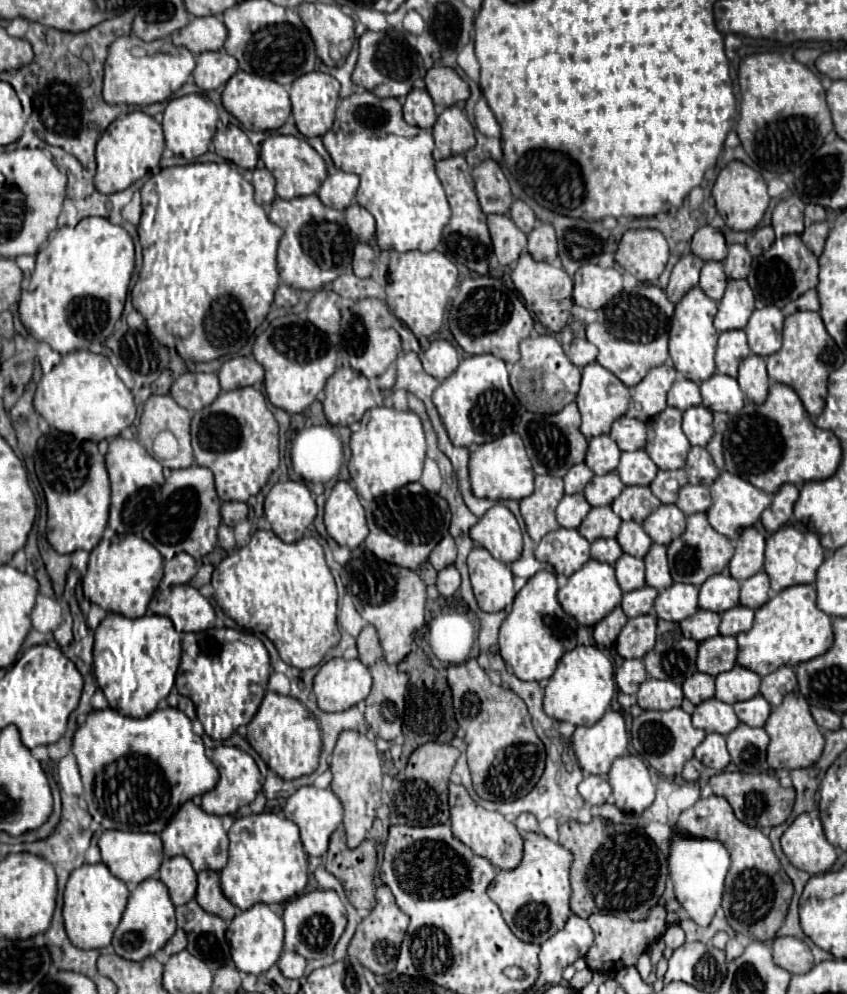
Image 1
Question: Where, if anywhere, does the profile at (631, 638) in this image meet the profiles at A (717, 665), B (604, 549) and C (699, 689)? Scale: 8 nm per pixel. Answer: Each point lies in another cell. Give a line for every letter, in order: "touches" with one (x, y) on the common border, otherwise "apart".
A: apart
B: apart
C: apart

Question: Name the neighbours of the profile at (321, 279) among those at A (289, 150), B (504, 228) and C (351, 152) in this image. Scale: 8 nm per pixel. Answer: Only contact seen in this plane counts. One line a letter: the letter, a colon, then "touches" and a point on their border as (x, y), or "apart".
A: touches (296, 197)
B: apart
C: apart

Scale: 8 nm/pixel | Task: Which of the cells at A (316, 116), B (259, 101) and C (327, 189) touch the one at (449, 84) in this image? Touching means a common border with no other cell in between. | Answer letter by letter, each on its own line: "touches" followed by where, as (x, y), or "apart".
A: apart
B: apart
C: apart

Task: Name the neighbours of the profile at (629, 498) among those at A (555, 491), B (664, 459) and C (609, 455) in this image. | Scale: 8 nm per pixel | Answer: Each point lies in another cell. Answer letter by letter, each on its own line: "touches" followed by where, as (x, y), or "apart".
A: apart
B: apart
C: apart

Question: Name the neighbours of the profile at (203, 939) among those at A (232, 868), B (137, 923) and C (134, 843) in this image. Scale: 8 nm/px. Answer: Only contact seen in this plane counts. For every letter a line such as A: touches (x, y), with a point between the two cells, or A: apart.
A: apart
B: touches (175, 918)
C: apart

